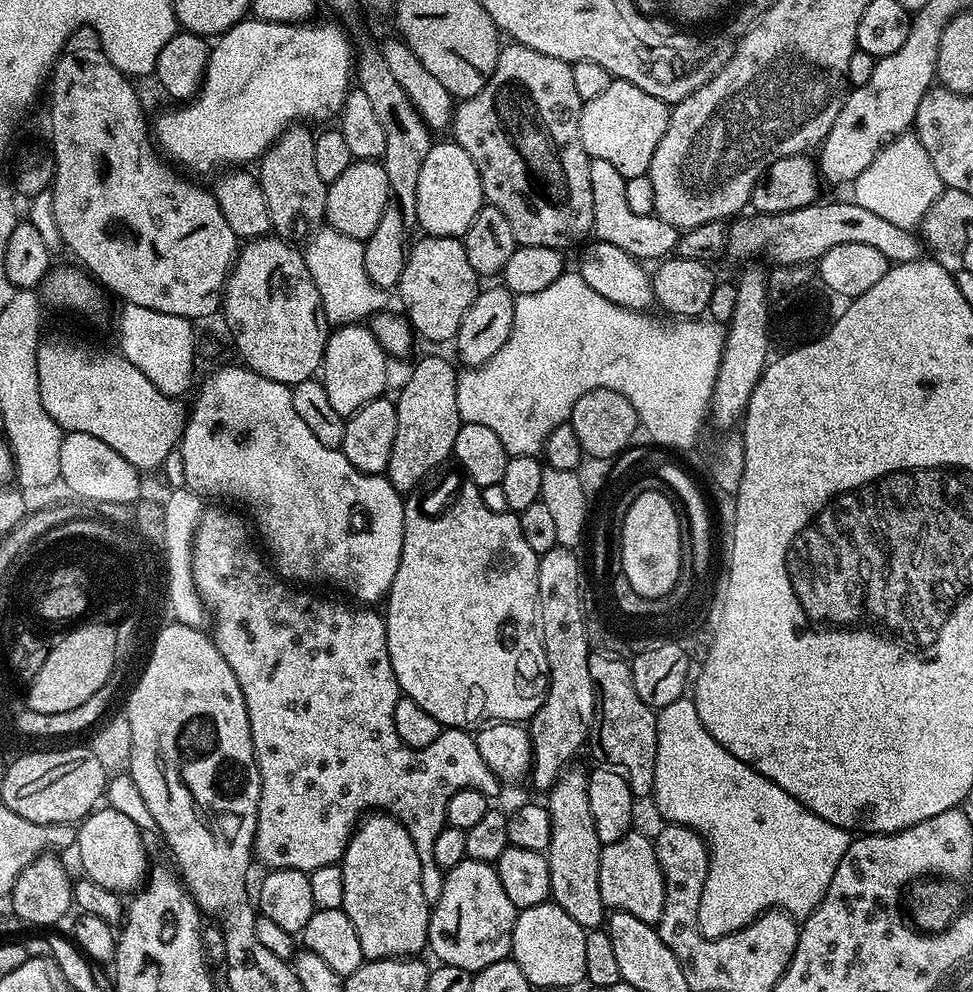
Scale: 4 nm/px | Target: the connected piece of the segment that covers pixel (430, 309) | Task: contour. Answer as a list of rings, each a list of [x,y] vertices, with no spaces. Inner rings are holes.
[[[427,234],[421,235],[421,237],[416,245],[413,243],[408,249],[406,266],[402,270],[402,278],[398,285],[400,300],[404,303],[402,312],[408,323],[411,324],[413,333],[419,339],[421,336],[422,339],[433,340],[436,344],[442,343],[443,340],[452,342],[455,341],[458,334],[458,326],[462,326],[462,318],[466,318],[466,310],[470,310],[470,306],[474,302],[478,291],[478,285],[476,285],[478,277],[474,266],[470,266],[469,260],[466,258],[463,239],[455,236],[430,236]]]

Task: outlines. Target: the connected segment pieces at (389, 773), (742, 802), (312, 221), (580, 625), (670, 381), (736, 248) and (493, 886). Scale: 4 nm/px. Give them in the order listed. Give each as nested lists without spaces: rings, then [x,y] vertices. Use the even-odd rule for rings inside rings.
[[[205,507],[197,523],[196,533],[192,542],[192,568],[193,580],[200,593],[207,611],[210,613],[211,623],[216,623],[214,639],[216,649],[226,658],[230,670],[234,670],[234,678],[238,678],[238,686],[244,695],[246,710],[248,711],[248,732],[252,736],[252,748],[256,751],[256,765],[260,771],[260,805],[256,815],[256,838],[254,841],[254,856],[257,861],[268,864],[269,869],[293,868],[303,872],[312,872],[318,866],[327,864],[339,864],[348,839],[356,831],[358,821],[369,810],[379,810],[389,816],[395,816],[410,834],[414,846],[418,850],[418,858],[421,864],[428,866],[434,858],[434,842],[438,834],[446,827],[446,806],[458,790],[476,788],[489,798],[496,798],[502,788],[502,782],[486,766],[482,754],[478,754],[476,737],[471,731],[462,728],[444,728],[440,736],[430,746],[425,748],[411,748],[398,738],[398,730],[394,730],[394,706],[402,695],[394,666],[390,662],[388,653],[388,635],[386,634],[386,620],[368,606],[352,606],[347,608],[336,600],[323,600],[320,596],[311,596],[311,591],[301,590],[291,583],[285,582],[269,565],[265,557],[256,553],[252,540],[248,537],[249,525],[243,515],[235,516],[224,508]]]
[[[692,698],[675,700],[670,702],[670,706],[656,712],[656,757],[654,758],[654,786],[650,800],[651,803],[656,803],[657,810],[665,816],[663,819],[667,823],[681,824],[694,830],[708,846],[706,886],[702,886],[702,902],[696,911],[700,932],[708,940],[716,940],[720,936],[728,936],[732,932],[742,930],[747,924],[751,924],[757,916],[769,910],[787,912],[789,916],[797,918],[809,916],[818,906],[818,902],[822,902],[822,898],[830,886],[830,878],[834,878],[834,870],[838,870],[838,862],[842,862],[842,854],[846,854],[846,850],[853,842],[853,837],[848,829],[839,828],[826,822],[826,818],[818,818],[818,814],[814,814],[808,808],[803,808],[794,797],[786,794],[786,790],[782,790],[782,786],[770,782],[770,778],[755,772],[752,765],[734,758],[734,754],[730,754],[730,750],[722,747],[702,726],[702,718],[698,718],[696,702]]]
[[[307,127],[287,128],[258,161],[258,179],[262,194],[266,194],[266,206],[270,206],[272,232],[289,242],[307,241],[325,223],[328,185],[322,182],[314,163],[316,137],[304,128]]]
[[[557,546],[551,548],[549,552],[540,556],[540,565],[538,566],[538,627],[540,629],[540,641],[544,644],[544,653],[546,654],[546,662],[548,663],[548,693],[544,699],[544,705],[532,715],[530,721],[530,735],[532,737],[532,766],[530,769],[530,781],[536,788],[547,790],[556,785],[556,779],[560,776],[565,768],[573,763],[572,760],[580,752],[580,747],[587,745],[590,740],[592,730],[592,722],[596,718],[596,687],[592,685],[590,678],[590,670],[588,669],[588,657],[590,655],[590,647],[587,642],[587,634],[584,629],[584,605],[585,597],[582,595],[582,587],[580,588],[580,560],[576,557],[577,553],[573,549]]]
[[[566,270],[561,276],[554,278],[554,282],[550,282],[550,286],[545,286],[543,290],[537,290],[534,294],[516,296],[514,326],[510,330],[510,338],[506,338],[502,350],[498,350],[498,354],[494,354],[494,358],[490,358],[485,364],[479,364],[477,368],[465,367],[457,375],[456,389],[458,390],[460,419],[466,424],[487,426],[488,429],[494,430],[494,434],[498,434],[498,438],[502,441],[502,446],[508,451],[509,456],[539,457],[544,451],[544,444],[551,432],[560,424],[571,421],[574,402],[578,402],[578,398],[582,398],[584,392],[605,388],[622,394],[622,398],[626,398],[626,402],[630,402],[630,406],[634,406],[637,421],[641,425],[649,424],[652,427],[648,436],[656,443],[656,446],[664,450],[669,450],[668,448],[692,448],[696,444],[696,435],[699,434],[704,420],[706,424],[706,415],[709,413],[712,403],[712,391],[714,390],[714,382],[718,378],[718,362],[722,358],[726,328],[723,323],[711,318],[684,318],[679,322],[668,323],[672,324],[659,324],[647,311],[624,308],[608,301],[586,284],[579,271]]]
[[[851,198],[820,203],[813,202],[810,206],[802,206],[789,212],[751,214],[752,216],[733,219],[728,230],[727,255],[732,255],[736,260],[748,260],[751,256],[769,256],[773,265],[807,266],[811,260],[812,263],[819,262],[826,250],[834,250],[834,246],[862,242],[862,246],[870,246],[873,250],[886,254],[892,264],[905,264],[921,259],[922,240],[915,231],[894,226],[894,222],[858,206]]]
[[[466,858],[458,862],[458,866],[447,869],[443,876],[444,885],[440,888],[440,897],[431,905],[428,918],[428,948],[437,956],[437,961],[440,964],[458,966],[462,970],[475,974],[494,962],[509,959],[518,910],[514,902],[510,902],[495,867],[486,862]]]

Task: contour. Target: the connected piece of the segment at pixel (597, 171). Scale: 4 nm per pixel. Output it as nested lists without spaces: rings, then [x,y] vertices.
[[[589,159],[590,194],[594,197],[594,222],[592,232],[596,240],[618,246],[626,254],[641,262],[659,262],[671,257],[676,252],[676,243],[681,238],[681,229],[670,226],[670,222],[662,222],[656,215],[634,214],[626,202],[625,178],[610,166],[610,162]]]

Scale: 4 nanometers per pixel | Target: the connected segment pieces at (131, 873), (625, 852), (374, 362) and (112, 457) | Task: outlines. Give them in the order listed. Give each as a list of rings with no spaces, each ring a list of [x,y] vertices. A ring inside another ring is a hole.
[[[97,807],[79,821],[74,848],[80,851],[80,864],[87,879],[98,882],[98,886],[106,886],[111,892],[128,894],[141,887],[150,871],[148,852],[144,849],[139,826],[126,813],[104,807]]]
[[[633,830],[627,832],[618,842],[603,845],[598,862],[598,894],[602,894],[605,909],[612,912],[634,914],[642,922],[659,925],[662,906],[666,902],[664,875],[658,866],[656,846],[651,835]]]
[[[358,323],[333,327],[324,351],[322,383],[334,410],[347,418],[371,400],[381,399],[388,384],[388,362],[389,357],[368,326]]]
[[[67,433],[62,442],[62,454],[58,454],[58,462],[60,463],[60,480],[76,495],[73,497],[77,501],[122,502],[134,505],[142,496],[142,491],[140,491],[142,476],[138,469],[130,462],[126,462],[126,458],[122,458],[122,454],[110,450],[110,446],[106,446],[106,442],[98,442],[98,438],[94,438],[94,434]]]

